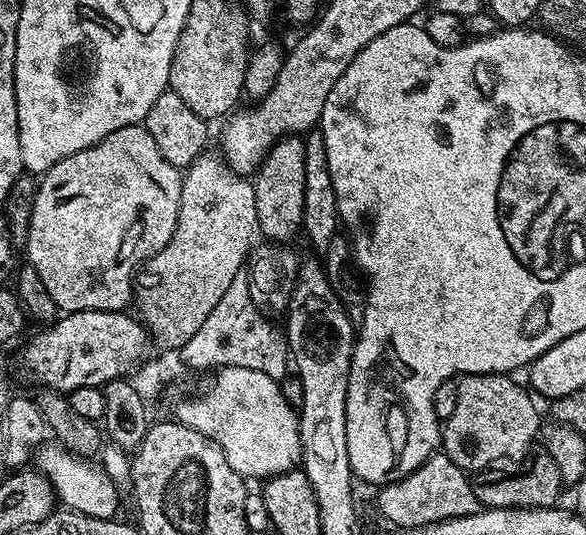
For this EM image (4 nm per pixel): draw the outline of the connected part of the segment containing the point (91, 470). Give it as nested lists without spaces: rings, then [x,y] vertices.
[[[46,441],[34,452],[32,463],[36,470],[54,486],[57,502],[63,508],[97,519],[113,519],[119,514],[117,512],[120,504],[118,493],[108,473],[97,462],[75,455],[73,451],[63,447],[57,441]]]

